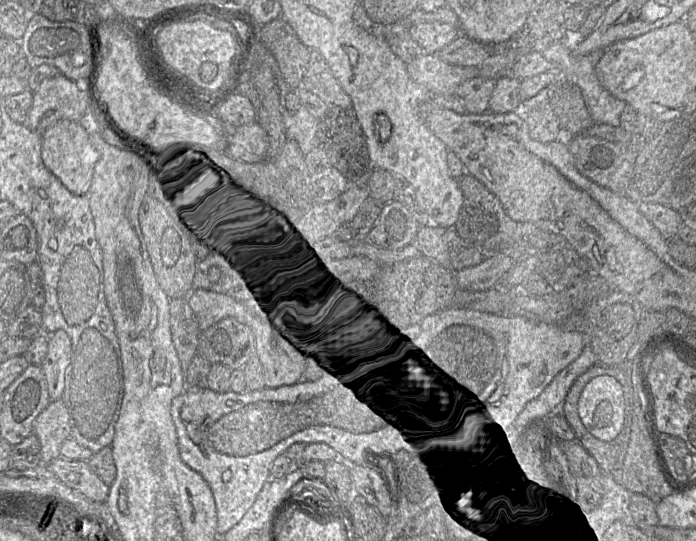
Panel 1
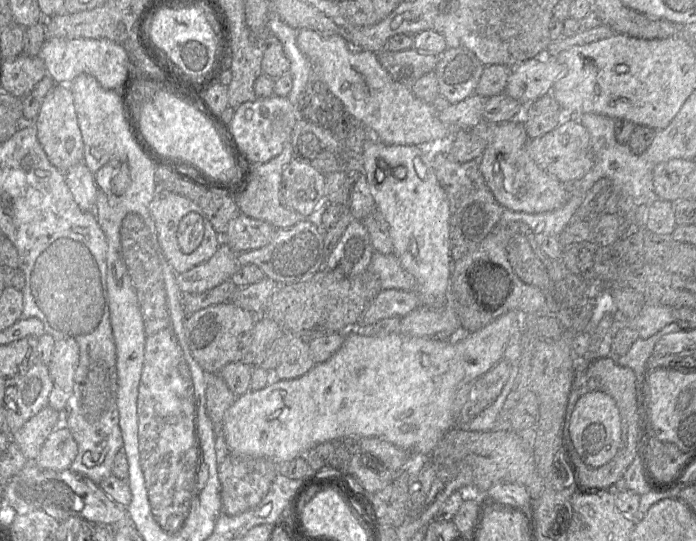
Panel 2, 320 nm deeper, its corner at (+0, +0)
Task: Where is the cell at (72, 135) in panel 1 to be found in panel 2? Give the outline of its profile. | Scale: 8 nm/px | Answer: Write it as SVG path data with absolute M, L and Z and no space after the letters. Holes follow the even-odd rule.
M83 163L71 167L63 173L65 182L78 206L96 217L97 185L94 174Z

